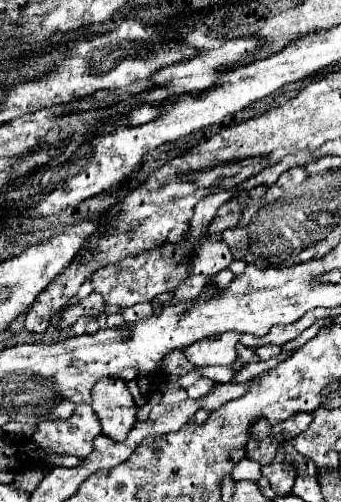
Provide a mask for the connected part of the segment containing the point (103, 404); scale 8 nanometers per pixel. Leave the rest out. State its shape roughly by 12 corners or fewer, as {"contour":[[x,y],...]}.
{"contour":[[123,379],[93,387],[103,435],[125,441],[137,405]]}

